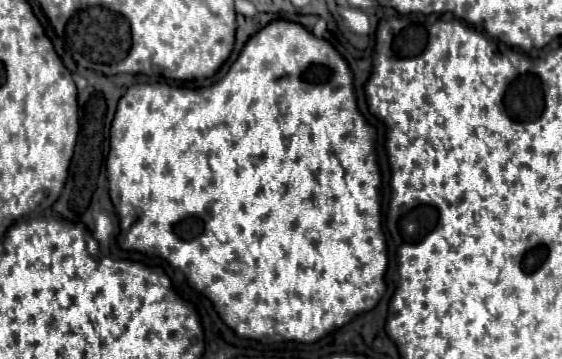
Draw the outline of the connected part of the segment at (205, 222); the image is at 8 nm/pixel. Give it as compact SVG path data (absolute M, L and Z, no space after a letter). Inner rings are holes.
M276 19L252 35L226 77L206 89L172 87L168 83L142 83L128 87L112 121L112 153L108 153L106 161L108 179L112 179L110 199L120 217L118 243L122 249L162 257L170 265L178 267L188 277L190 285L214 303L218 315L240 337L256 339L262 343L274 339L314 343L348 323L354 315L374 309L386 291L384 273L388 267L388 255L384 251L386 241L380 229L380 183L372 183L372 169L374 175L378 171L374 137L374 127L366 123L358 111L354 75L346 59L332 47L332 43L318 39L300 23Z

